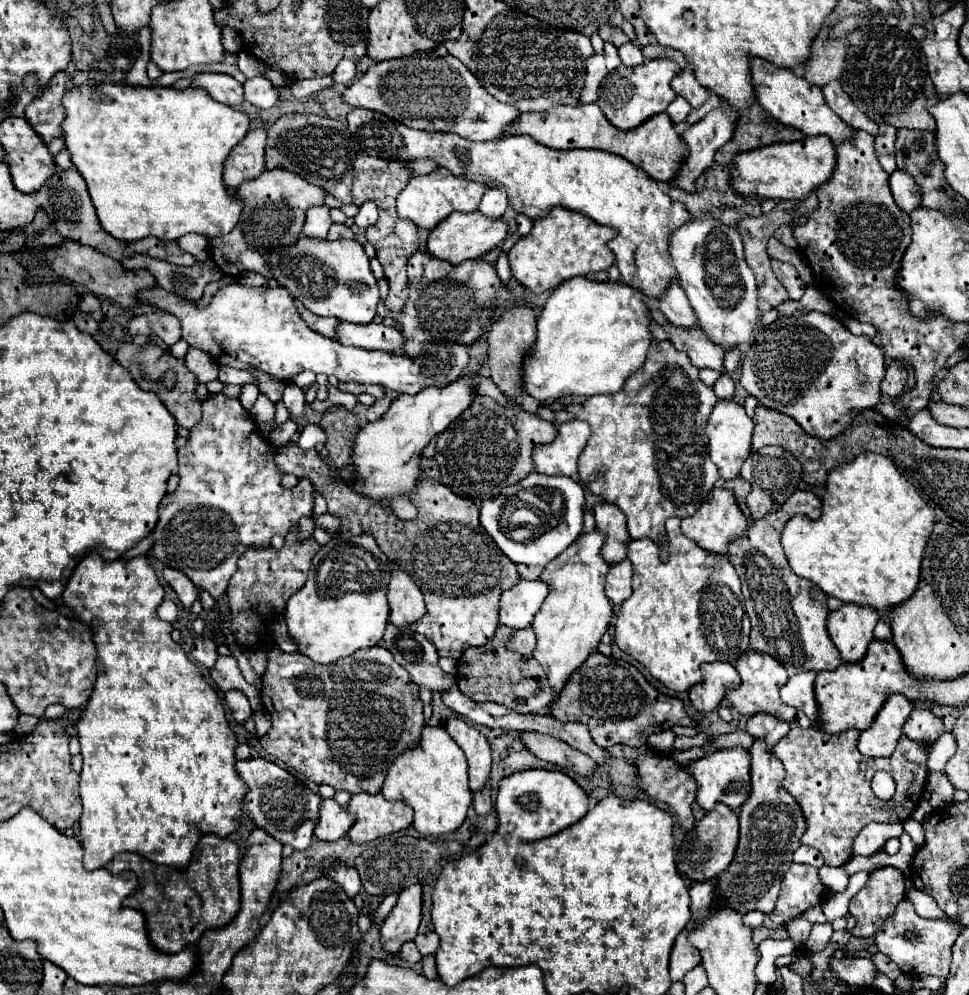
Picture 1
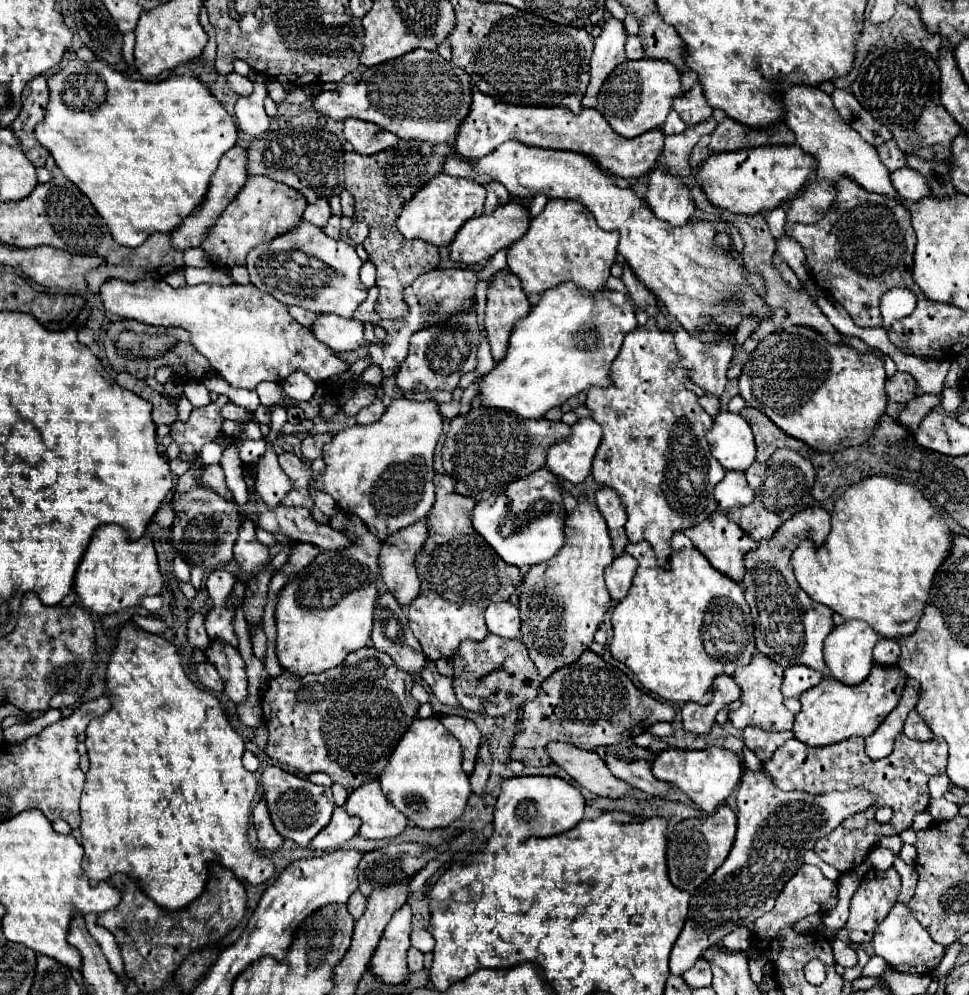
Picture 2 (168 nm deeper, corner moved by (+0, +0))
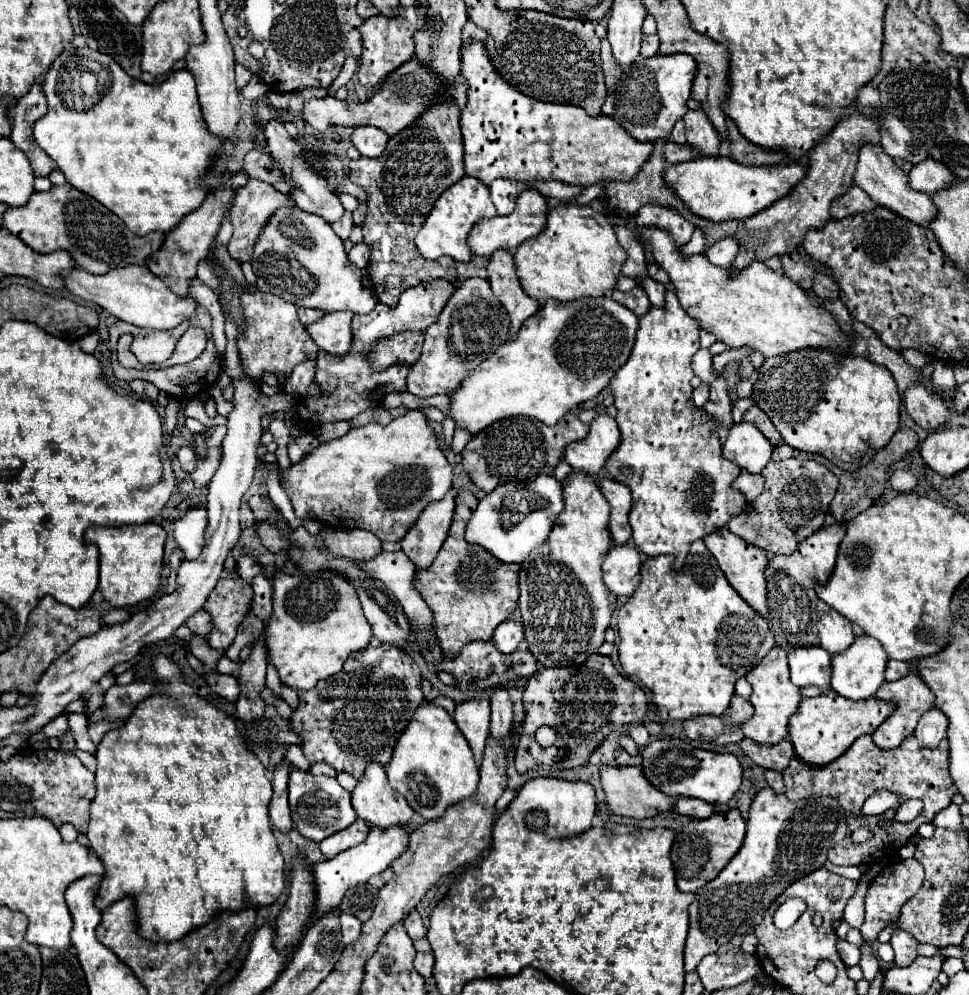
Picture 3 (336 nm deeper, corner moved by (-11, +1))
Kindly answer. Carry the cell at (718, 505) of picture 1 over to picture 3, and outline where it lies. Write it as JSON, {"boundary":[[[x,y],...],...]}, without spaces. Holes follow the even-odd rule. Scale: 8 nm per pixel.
{"boundary":[[[719,528],[717,532],[713,532],[711,536],[707,536],[705,540],[707,550],[713,554],[713,558],[717,560],[719,568],[723,570],[727,582],[735,588],[735,592],[763,618],[769,620],[769,608],[767,608],[767,584],[765,584],[765,568],[769,564],[769,554],[761,552],[761,548],[753,548],[747,546],[743,540],[737,540],[737,536],[733,536],[727,528]]]}

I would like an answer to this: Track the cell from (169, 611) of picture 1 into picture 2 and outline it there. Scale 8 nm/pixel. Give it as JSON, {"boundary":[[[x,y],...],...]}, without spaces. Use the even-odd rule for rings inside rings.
{"boundary":[[[162,595],[144,597],[144,599],[140,601],[140,607],[148,609],[148,611],[160,611],[160,609],[162,609],[162,605],[164,605],[164,599],[162,599]]]}

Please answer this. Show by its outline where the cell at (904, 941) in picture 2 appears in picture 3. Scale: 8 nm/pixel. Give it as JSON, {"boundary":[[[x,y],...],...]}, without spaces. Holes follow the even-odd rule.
{"boundary":[[[893,930],[891,942],[889,942],[895,950],[895,964],[897,966],[909,966],[915,958],[917,958],[917,940],[913,940],[913,936],[909,936],[905,930]]]}

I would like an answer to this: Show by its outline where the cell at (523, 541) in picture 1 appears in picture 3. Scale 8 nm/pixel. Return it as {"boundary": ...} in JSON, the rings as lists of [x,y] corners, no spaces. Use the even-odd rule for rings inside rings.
{"boundary":[[[539,476],[529,484],[501,484],[479,500],[479,506],[467,524],[465,540],[469,544],[479,544],[499,562],[521,564],[525,556],[549,536],[549,528],[553,528],[553,520],[557,520],[563,508],[561,494],[561,484],[553,476]]]}

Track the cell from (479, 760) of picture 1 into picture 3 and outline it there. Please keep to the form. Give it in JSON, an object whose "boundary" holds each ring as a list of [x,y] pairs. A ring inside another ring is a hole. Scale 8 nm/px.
{"boundary":[[[481,694],[481,696],[475,696],[471,700],[457,704],[457,708],[453,712],[455,724],[467,738],[477,764],[481,764],[485,740],[489,736],[489,714],[491,714],[491,708],[489,708],[487,694]]]}

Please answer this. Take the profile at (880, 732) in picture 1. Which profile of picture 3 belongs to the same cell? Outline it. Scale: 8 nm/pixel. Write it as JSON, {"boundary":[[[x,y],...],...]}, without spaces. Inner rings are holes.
{"boundary":[[[915,672],[907,674],[907,676],[901,678],[901,680],[895,680],[895,682],[883,682],[881,688],[877,690],[875,698],[881,700],[881,702],[891,702],[891,704],[895,706],[895,712],[871,734],[873,742],[875,742],[877,746],[885,748],[885,750],[897,748],[897,744],[901,744],[907,736],[911,736],[911,734],[915,732],[915,726],[917,726],[919,718],[921,718],[927,710],[931,710],[931,708],[935,706],[935,696],[933,696],[933,692],[929,690],[929,686],[927,686],[927,684],[919,678],[919,674],[915,674]]]}

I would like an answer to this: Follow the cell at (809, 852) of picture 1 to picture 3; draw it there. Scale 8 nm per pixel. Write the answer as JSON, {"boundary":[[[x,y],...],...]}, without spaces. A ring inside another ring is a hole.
{"boundary":[[[825,864],[825,868],[829,870],[829,872],[835,872],[835,874],[839,874],[839,876],[845,876],[845,878],[849,878],[849,880],[859,880],[861,878],[861,870],[857,868],[857,866],[851,866],[851,868],[843,868],[843,866],[835,866],[835,864]]]}

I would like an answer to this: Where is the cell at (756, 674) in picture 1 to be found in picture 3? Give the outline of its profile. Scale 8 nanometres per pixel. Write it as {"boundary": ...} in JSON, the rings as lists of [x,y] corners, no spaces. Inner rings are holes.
{"boundary":[[[773,648],[749,674],[747,674],[747,682],[751,684],[753,692],[749,698],[749,704],[755,708],[755,714],[749,722],[745,722],[741,726],[745,738],[753,740],[755,744],[765,744],[765,746],[773,746],[779,744],[781,740],[787,738],[789,730],[789,718],[791,714],[797,710],[797,704],[801,702],[801,688],[793,686],[789,680],[789,664],[787,664],[787,652],[781,648]]]}

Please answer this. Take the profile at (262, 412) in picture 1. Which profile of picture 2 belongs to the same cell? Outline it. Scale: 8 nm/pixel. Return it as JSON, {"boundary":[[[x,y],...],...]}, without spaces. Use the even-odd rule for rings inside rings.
{"boundary":[[[228,403],[228,405],[222,409],[222,417],[224,417],[224,419],[232,419],[232,421],[236,421],[236,419],[252,419],[252,417],[254,417],[254,411],[244,409],[244,407],[238,407],[238,405],[234,405],[234,403]]]}

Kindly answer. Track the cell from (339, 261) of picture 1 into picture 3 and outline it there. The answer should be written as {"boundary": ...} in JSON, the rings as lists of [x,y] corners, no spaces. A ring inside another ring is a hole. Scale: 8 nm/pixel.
{"boundary":[[[295,206],[279,208],[269,218],[255,242],[251,266],[257,276],[255,286],[261,292],[291,300],[295,306],[319,308],[323,312],[349,310],[353,314],[369,314],[377,304],[373,290],[361,282],[363,272],[347,262],[343,242],[329,222],[315,214],[305,214]]]}

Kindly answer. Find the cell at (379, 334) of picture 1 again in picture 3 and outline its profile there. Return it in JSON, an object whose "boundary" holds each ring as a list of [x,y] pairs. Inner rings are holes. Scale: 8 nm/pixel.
{"boundary":[[[329,312],[305,330],[321,350],[341,356],[351,348],[351,318],[353,312]]]}

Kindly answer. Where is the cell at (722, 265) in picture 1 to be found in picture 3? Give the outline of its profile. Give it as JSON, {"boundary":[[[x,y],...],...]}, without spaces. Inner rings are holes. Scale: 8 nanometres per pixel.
{"boundary":[[[723,238],[723,240],[715,242],[713,246],[709,246],[705,256],[715,266],[729,266],[731,260],[735,260],[735,256],[737,256],[737,244],[733,238]]]}

